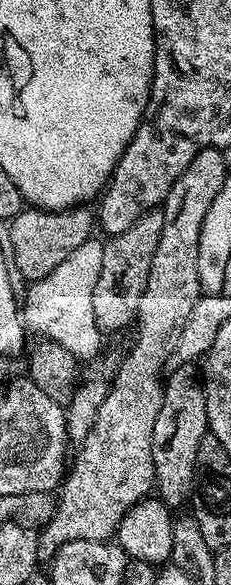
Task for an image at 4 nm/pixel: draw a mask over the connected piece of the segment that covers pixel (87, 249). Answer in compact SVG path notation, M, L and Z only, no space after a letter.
M91 237L77 251L60 263L58 267L50 273L50 275L41 280L33 282L29 287L29 291L24 299L22 299L22 319L25 326L32 332L36 331L44 339L54 340L60 346L66 346L67 350L75 355L77 360L84 361L94 356L100 349L100 343L103 336L100 329L96 325L94 319L94 284L98 283L98 277L101 274L102 267L102 251L104 250L103 242L96 237Z

